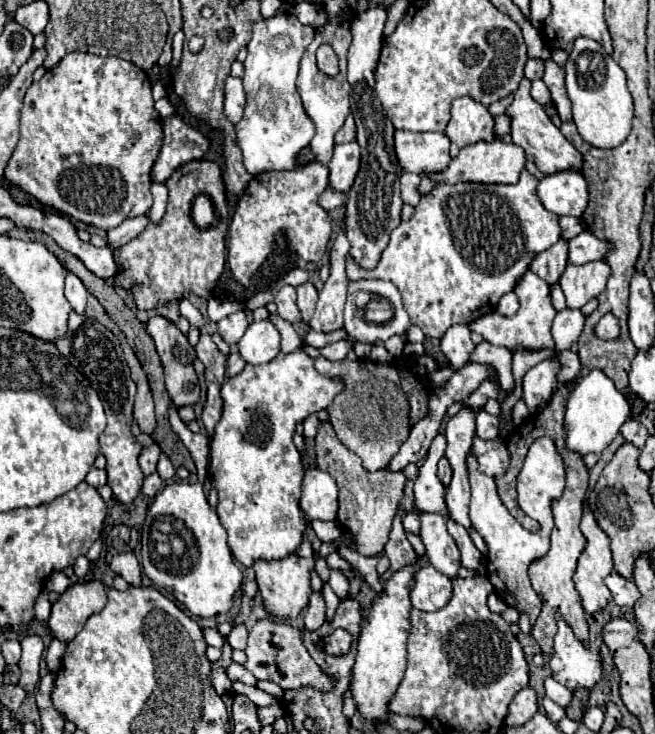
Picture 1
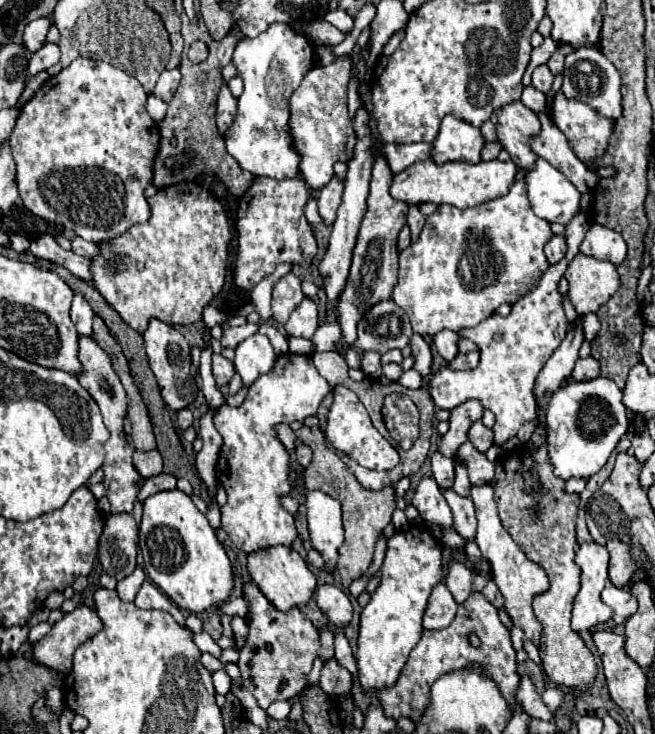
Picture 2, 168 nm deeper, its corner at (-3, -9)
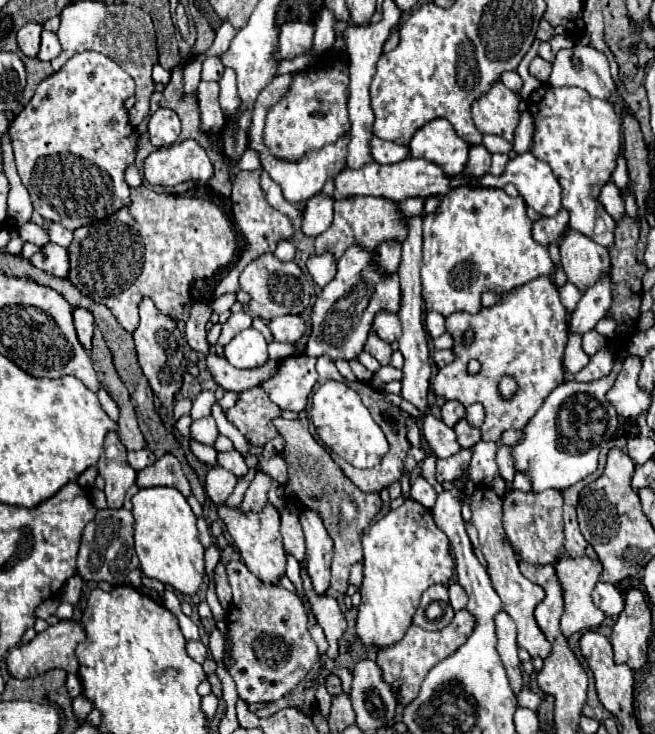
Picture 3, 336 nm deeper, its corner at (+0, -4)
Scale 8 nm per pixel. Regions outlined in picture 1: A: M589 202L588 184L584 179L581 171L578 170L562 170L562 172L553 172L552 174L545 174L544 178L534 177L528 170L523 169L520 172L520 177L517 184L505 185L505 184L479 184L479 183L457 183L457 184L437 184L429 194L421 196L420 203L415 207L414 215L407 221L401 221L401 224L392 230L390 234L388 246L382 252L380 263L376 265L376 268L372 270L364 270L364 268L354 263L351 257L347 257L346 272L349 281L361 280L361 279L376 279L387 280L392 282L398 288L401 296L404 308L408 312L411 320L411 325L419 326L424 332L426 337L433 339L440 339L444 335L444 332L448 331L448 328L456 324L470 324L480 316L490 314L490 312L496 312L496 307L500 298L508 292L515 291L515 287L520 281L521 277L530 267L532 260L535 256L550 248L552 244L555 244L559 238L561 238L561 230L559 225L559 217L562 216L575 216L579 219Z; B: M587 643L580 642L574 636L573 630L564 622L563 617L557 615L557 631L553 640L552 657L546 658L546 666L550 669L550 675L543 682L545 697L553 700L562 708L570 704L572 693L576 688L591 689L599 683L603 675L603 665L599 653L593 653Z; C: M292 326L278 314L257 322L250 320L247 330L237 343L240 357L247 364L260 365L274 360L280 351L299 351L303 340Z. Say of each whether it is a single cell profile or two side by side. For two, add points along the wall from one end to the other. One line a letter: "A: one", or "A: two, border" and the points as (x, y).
A: two, border (539, 181), (535, 187), (537, 198), (549, 211), (558, 217)
B: two, border (550, 675), (561, 683), (572, 691)
C: two, border (268, 319), (279, 333), (281, 350)

